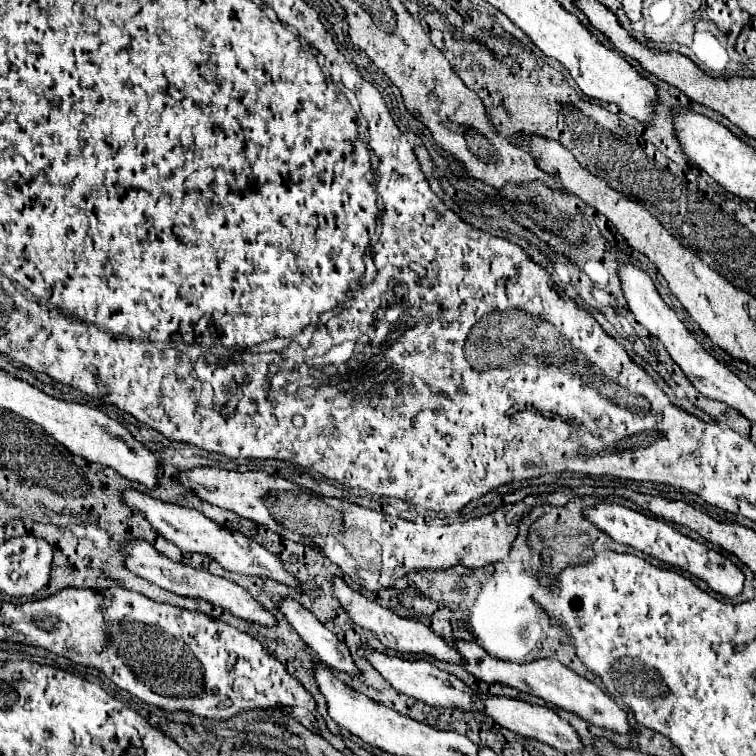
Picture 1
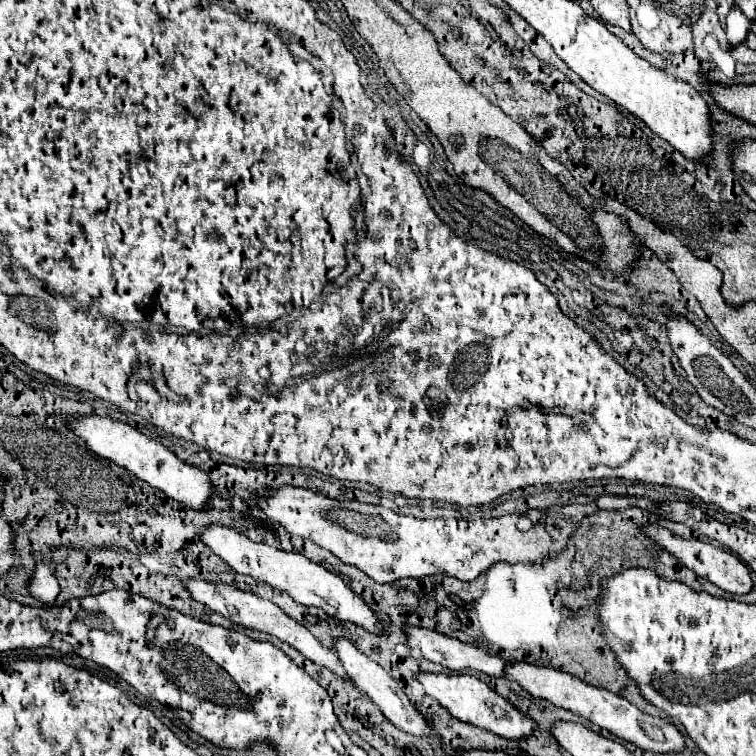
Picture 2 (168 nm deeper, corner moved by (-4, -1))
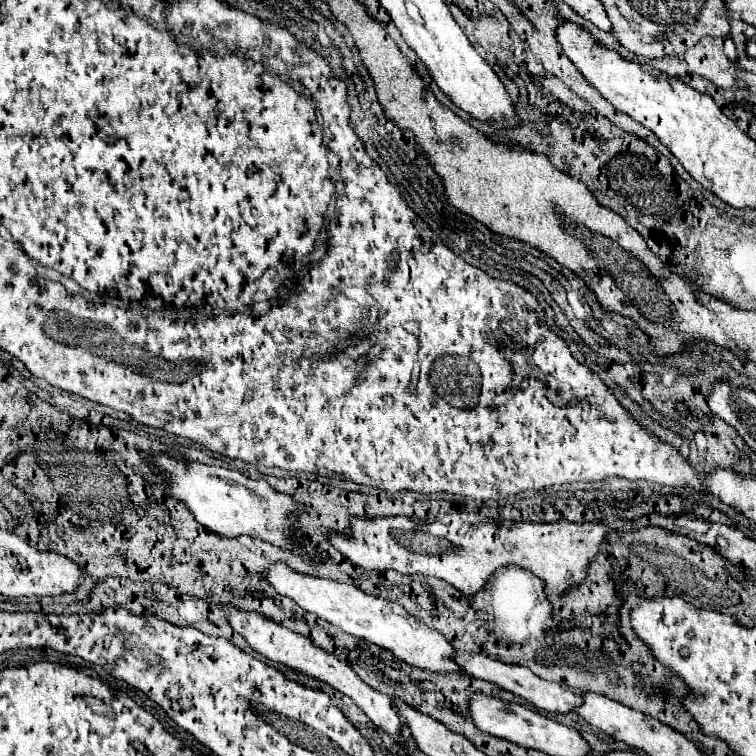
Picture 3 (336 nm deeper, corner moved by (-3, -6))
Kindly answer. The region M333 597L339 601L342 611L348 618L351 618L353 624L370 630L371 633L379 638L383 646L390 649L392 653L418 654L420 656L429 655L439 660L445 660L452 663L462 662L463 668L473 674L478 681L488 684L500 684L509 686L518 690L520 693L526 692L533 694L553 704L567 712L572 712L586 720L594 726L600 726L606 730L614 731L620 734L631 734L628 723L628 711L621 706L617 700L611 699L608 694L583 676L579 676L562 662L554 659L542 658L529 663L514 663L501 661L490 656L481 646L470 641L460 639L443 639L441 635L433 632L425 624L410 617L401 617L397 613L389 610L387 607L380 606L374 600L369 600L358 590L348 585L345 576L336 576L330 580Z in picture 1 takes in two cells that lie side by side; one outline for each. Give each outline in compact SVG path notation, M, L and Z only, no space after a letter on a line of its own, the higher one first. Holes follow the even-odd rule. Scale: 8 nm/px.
M336 576L330 580L333 597L339 601L342 611L344 611L348 618L351 618L353 624L370 630L371 633L379 638L379 642L383 646L390 649L392 653L418 654L420 656L429 655L439 660L445 660L452 663L463 662L463 658L460 653L457 653L456 647L449 645L446 639L443 639L441 635L433 632L433 629L429 628L425 624L421 624L418 620L410 617L401 617L397 613L389 610L387 607L380 606L374 600L369 600L366 596L363 596L358 590L348 585L347 578L345 576Z
M448 639L449 645L455 646L457 653L463 658L463 668L473 674L478 681L488 684L500 684L518 690L520 693L533 694L567 712L572 712L594 726L620 734L631 734L628 723L628 711L617 700L583 676L579 676L562 662L554 659L542 658L529 663L514 663L501 661L490 656L481 646L470 641Z

